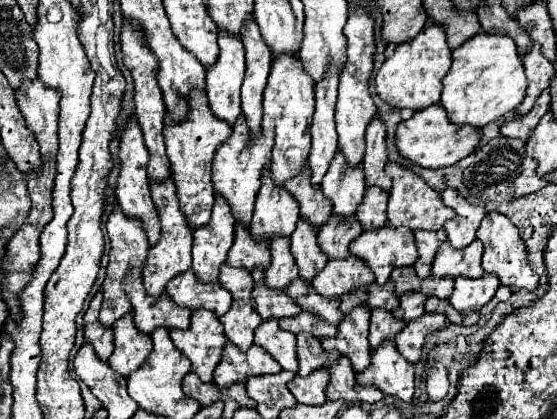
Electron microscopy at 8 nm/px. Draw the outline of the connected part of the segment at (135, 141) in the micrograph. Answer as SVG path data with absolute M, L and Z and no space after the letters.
M133 117L127 125L127 129L121 135L121 145L119 145L119 161L121 161L121 171L119 171L119 179L117 179L117 201L119 207L123 209L123 213L131 219L139 219L145 227L147 239L149 239L149 247L153 247L159 239L161 227L159 227L159 217L157 211L153 207L151 201L151 193L149 193L149 181L147 181L147 163L149 163L149 151L143 143L143 135L139 129L137 119Z

